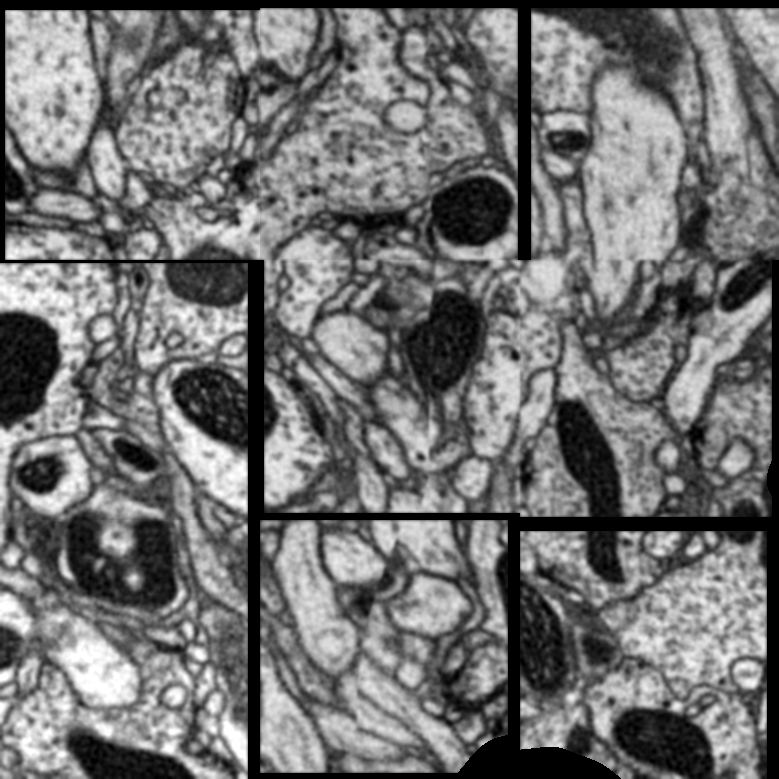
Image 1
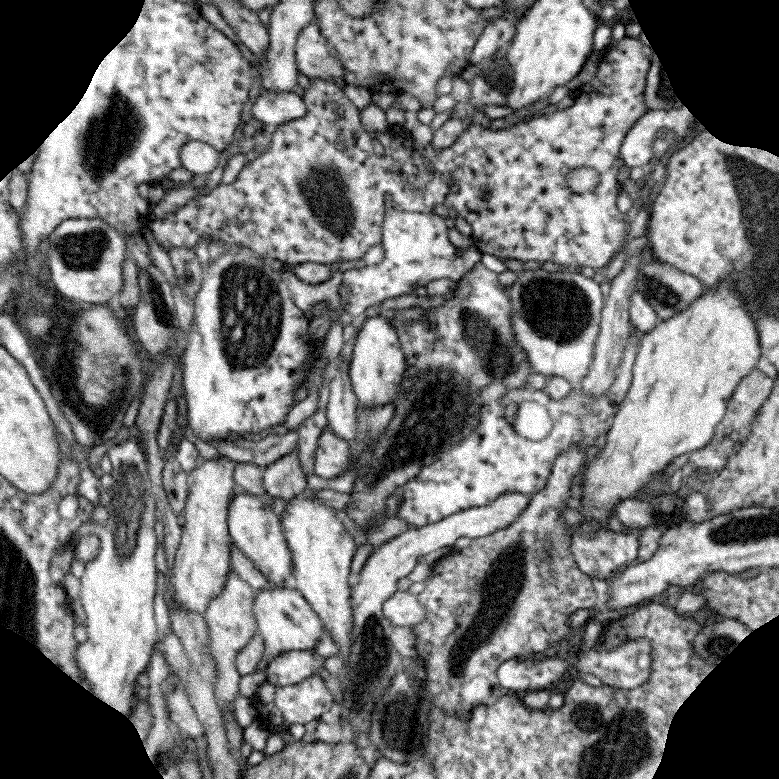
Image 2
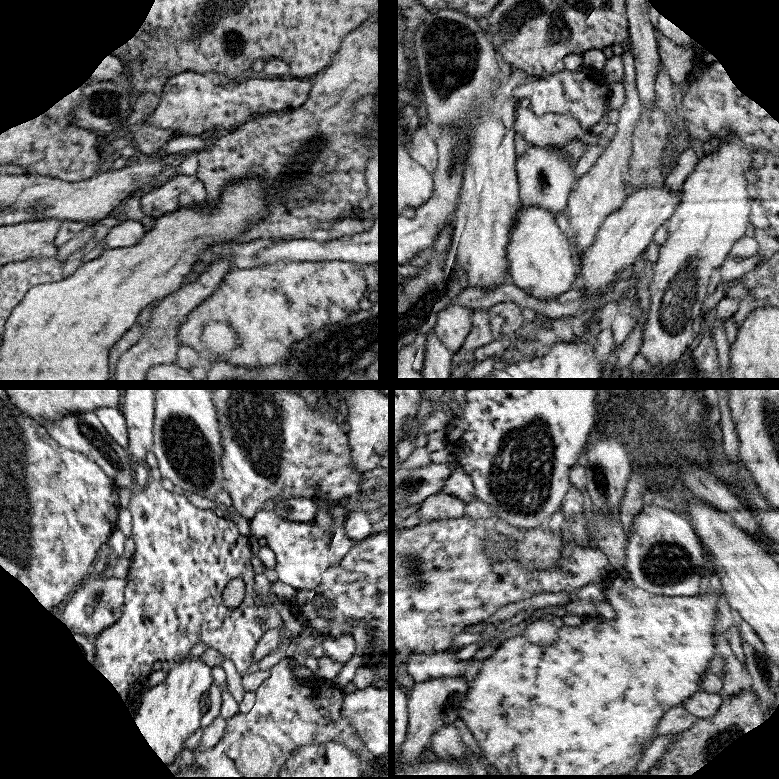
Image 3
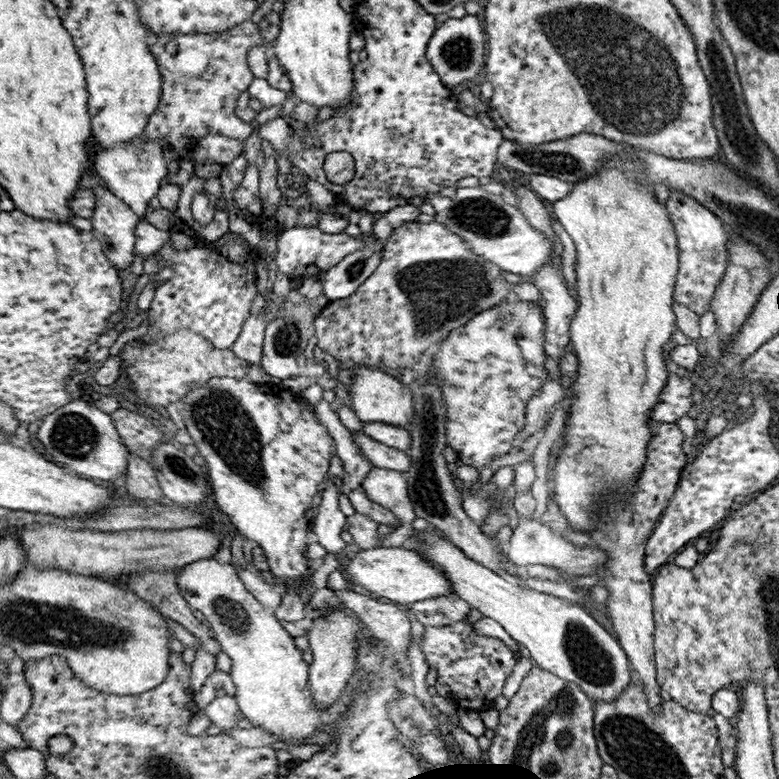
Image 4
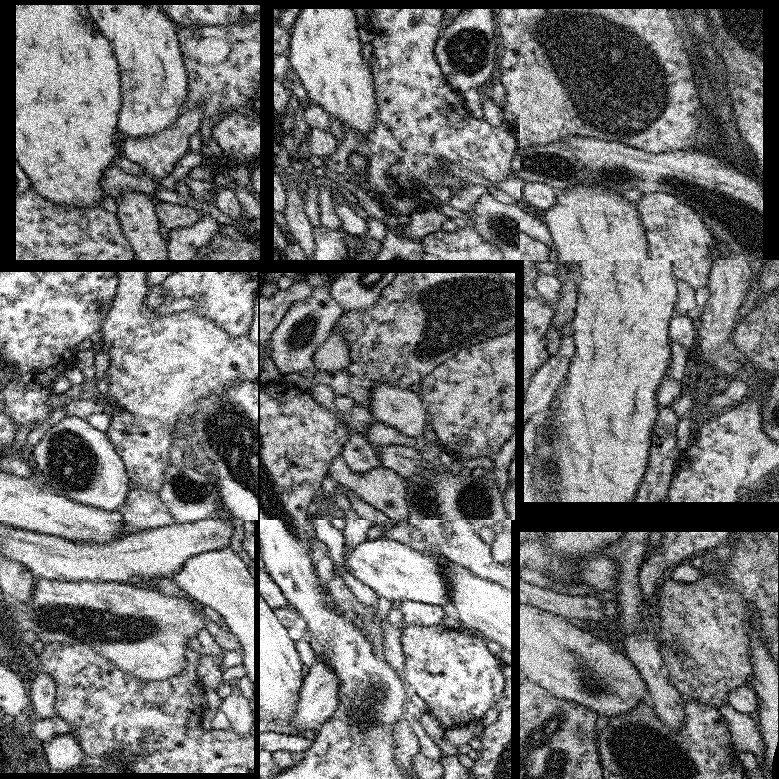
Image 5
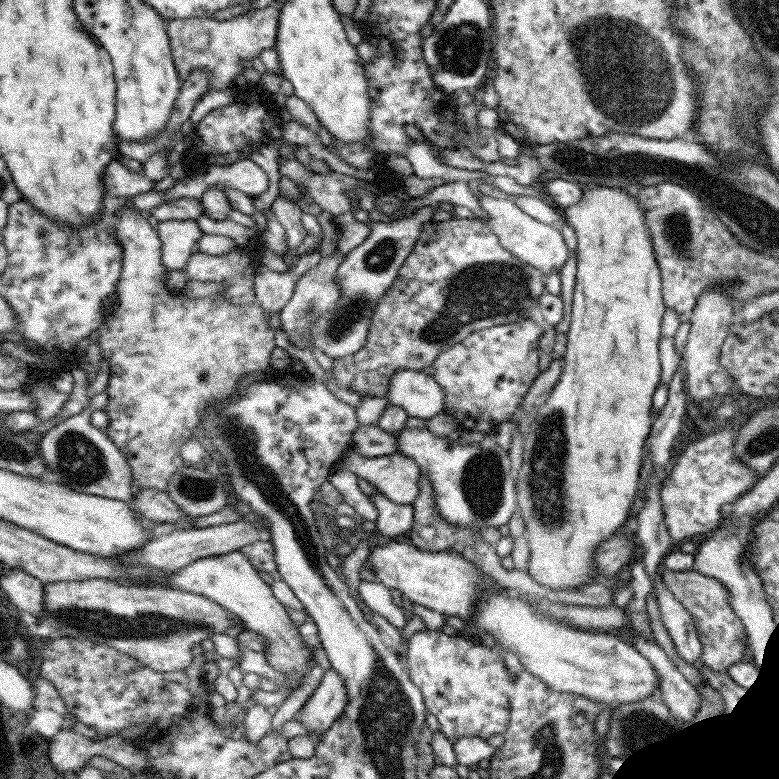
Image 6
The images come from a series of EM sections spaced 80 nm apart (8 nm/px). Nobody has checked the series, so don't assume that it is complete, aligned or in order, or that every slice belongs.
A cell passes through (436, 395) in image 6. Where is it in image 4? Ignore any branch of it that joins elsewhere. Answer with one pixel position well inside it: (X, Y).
(377, 397)

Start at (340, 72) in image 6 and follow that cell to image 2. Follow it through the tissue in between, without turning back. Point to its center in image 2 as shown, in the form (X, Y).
(553, 44)

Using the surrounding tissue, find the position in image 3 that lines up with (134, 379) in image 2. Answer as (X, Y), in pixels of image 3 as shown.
(638, 427)

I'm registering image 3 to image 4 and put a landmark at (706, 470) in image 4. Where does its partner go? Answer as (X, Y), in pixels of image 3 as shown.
(216, 120)

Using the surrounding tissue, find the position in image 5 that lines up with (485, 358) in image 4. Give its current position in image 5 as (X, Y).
(489, 374)

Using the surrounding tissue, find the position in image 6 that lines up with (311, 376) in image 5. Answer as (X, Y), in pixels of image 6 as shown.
(319, 359)

